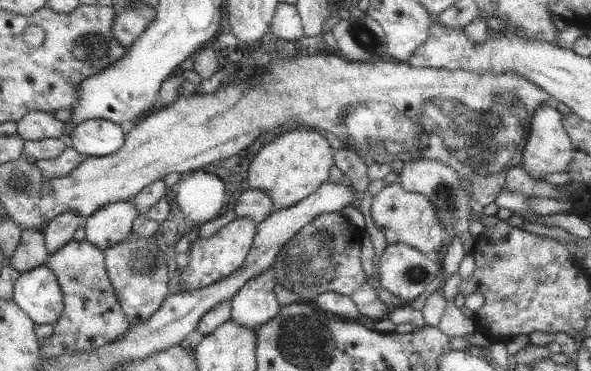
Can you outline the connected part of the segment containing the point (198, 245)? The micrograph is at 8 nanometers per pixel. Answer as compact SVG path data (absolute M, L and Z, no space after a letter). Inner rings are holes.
M236 217L226 222L213 236L194 240L188 255L189 261L184 269L180 270L178 280L180 289L182 291L202 289L228 278L235 270L239 270L253 245L253 239L256 237L254 231L257 231L257 225L254 225L253 219Z

